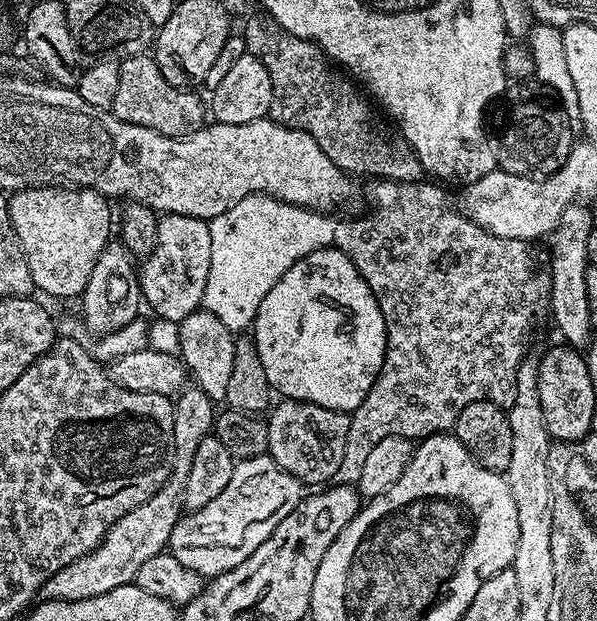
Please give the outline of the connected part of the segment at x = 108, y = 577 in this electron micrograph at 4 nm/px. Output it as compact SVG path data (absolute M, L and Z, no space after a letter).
M186 386L181 394L176 396L173 420L173 463L169 479L143 505L136 506L130 513L124 514L94 551L79 557L79 561L59 569L59 573L50 577L41 586L39 595L42 600L83 601L99 597L99 593L111 593L111 589L134 582L140 566L168 548L171 533L185 511L186 483L191 473L195 449L204 438L211 435L215 427L215 404L207 397L207 393L203 393L201 387Z

